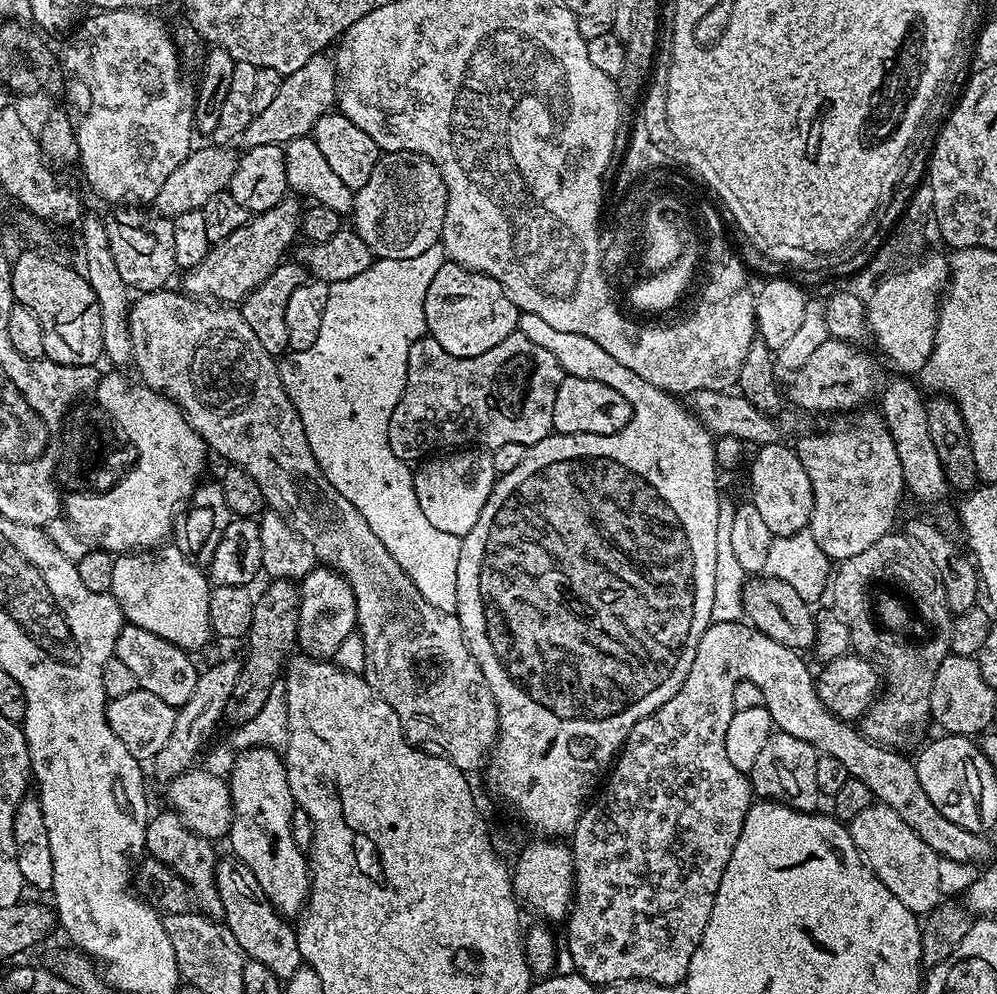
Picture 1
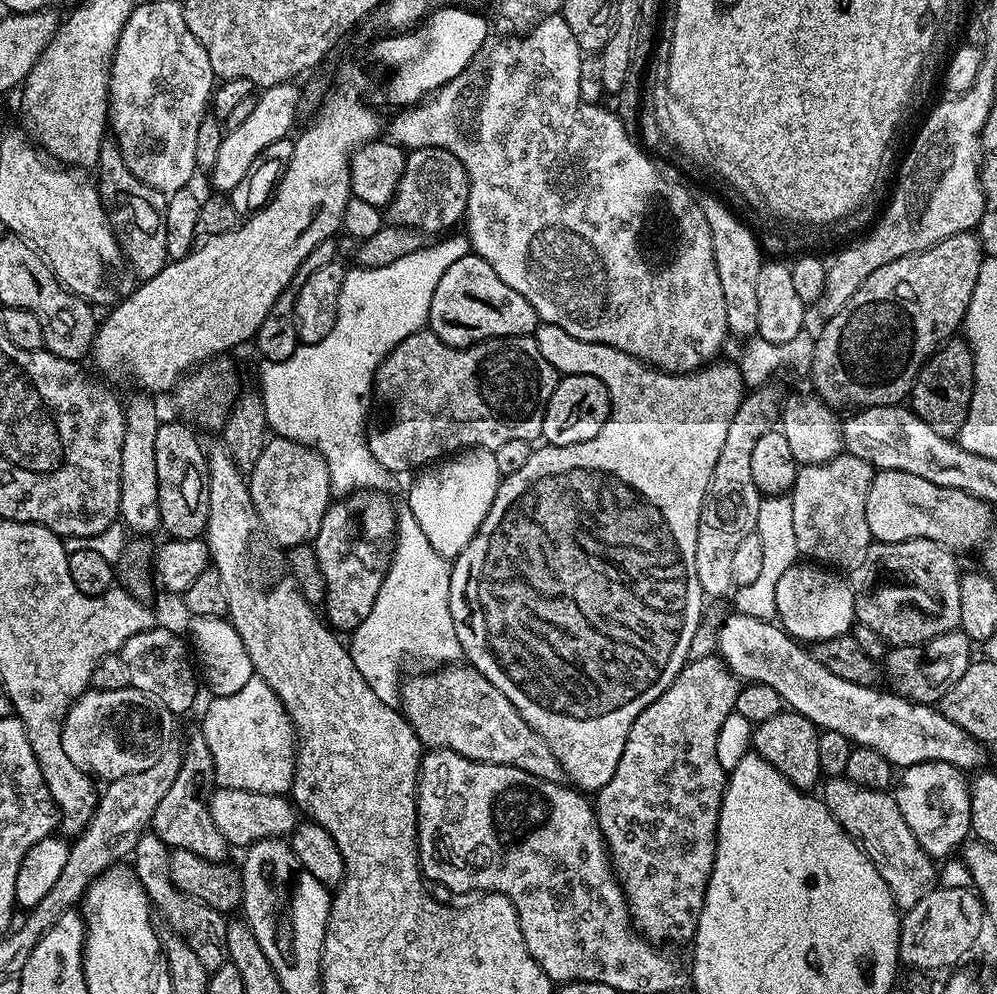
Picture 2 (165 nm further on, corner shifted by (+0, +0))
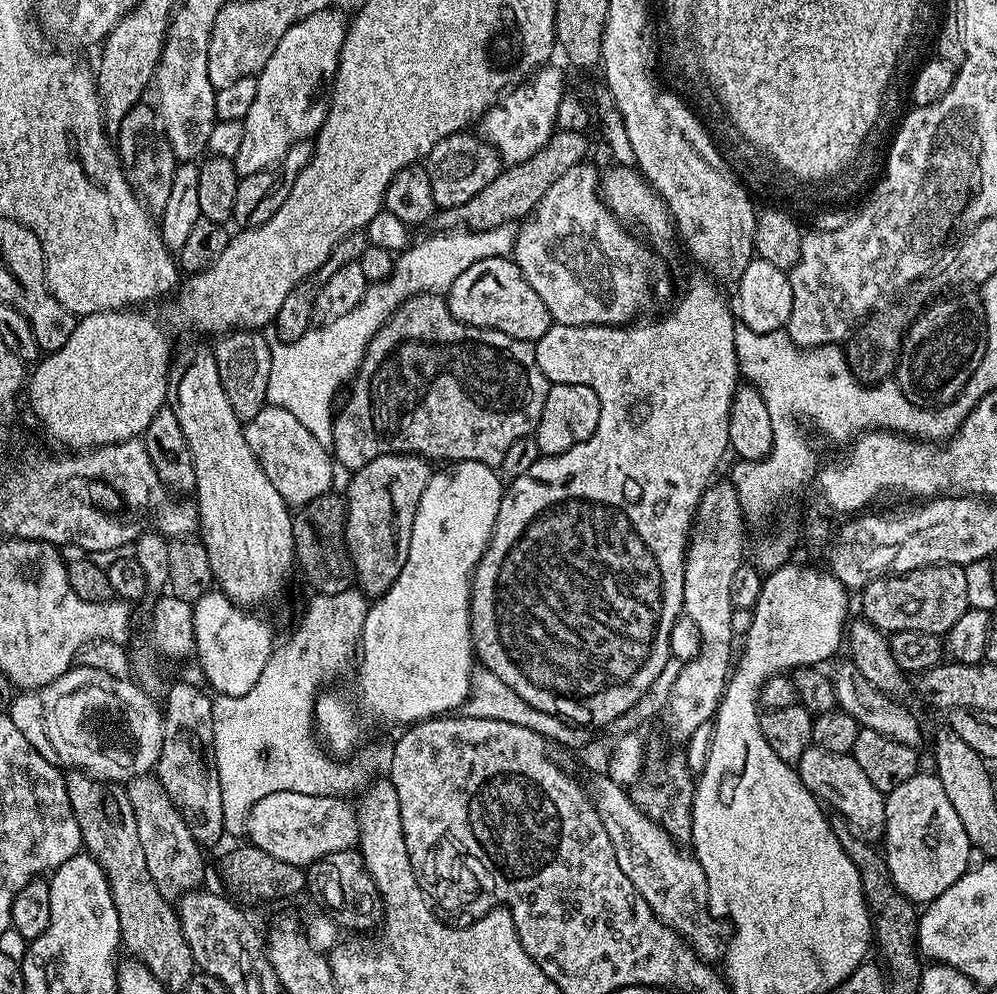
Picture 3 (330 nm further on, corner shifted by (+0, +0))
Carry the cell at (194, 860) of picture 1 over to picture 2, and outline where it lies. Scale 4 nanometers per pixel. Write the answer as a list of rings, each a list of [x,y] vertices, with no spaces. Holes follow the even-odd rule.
[[[196,734],[189,738],[188,745],[182,751],[178,778],[174,778],[169,792],[162,797],[162,802],[158,802],[158,810],[154,810],[151,831],[162,838],[169,849],[181,848],[198,854],[198,858],[227,861],[230,853],[228,839],[222,830],[218,830],[218,826],[214,826],[214,818],[208,809],[208,799],[216,787],[216,771],[210,746],[206,746],[203,735]]]

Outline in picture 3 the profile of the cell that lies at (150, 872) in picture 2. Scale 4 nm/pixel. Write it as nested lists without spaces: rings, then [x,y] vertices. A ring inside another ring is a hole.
[[[149,774],[135,776],[127,781],[126,787],[130,806],[134,806],[134,823],[138,825],[138,839],[142,841],[142,851],[146,857],[146,866],[150,869],[150,878],[154,878],[154,886],[158,886],[160,893],[170,902],[176,902],[186,893],[199,889],[204,884],[202,883],[204,858],[200,854],[201,845],[197,844],[194,834],[190,834],[186,822],[182,822],[182,814],[178,814],[174,802],[170,802],[170,794],[166,794],[162,782],[156,779],[155,775]]]

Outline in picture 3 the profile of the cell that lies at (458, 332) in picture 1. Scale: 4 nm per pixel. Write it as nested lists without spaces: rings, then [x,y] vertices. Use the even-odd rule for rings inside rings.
[[[507,256],[482,258],[474,262],[474,266],[462,270],[448,288],[446,299],[450,314],[454,314],[458,322],[472,328],[498,330],[519,340],[538,341],[554,323],[552,315],[546,310],[546,302],[538,298],[534,286],[526,282],[515,260]]]

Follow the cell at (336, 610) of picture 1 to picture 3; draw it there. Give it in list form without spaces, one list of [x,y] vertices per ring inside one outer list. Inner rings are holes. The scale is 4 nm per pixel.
[[[401,454],[374,458],[374,462],[366,462],[366,466],[351,473],[346,491],[344,541],[352,559],[355,583],[365,596],[384,595],[394,578],[402,574],[406,554],[410,554],[414,514],[433,471],[433,465],[423,456]]]

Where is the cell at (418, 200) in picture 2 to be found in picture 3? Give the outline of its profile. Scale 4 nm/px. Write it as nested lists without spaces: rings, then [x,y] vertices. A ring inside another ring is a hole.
[[[467,131],[456,132],[450,138],[442,138],[434,150],[423,161],[429,174],[430,189],[437,209],[458,207],[470,198],[474,198],[480,190],[490,185],[502,169],[500,155],[485,140],[477,138]]]

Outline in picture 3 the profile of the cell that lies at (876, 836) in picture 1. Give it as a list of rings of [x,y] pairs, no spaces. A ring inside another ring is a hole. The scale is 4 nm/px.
[[[809,746],[802,754],[802,758],[796,761],[794,767],[796,773],[802,778],[806,790],[810,790],[821,805],[828,807],[829,804],[838,815],[844,816],[843,823],[851,828],[861,840],[876,842],[883,837],[884,823],[886,822],[885,793],[880,792],[878,786],[874,786],[874,782],[870,782],[870,778],[866,778],[862,766],[858,766],[858,762],[854,762],[852,755],[830,754],[815,746]]]

